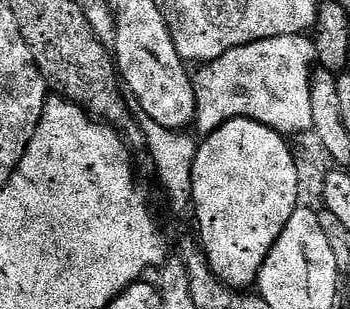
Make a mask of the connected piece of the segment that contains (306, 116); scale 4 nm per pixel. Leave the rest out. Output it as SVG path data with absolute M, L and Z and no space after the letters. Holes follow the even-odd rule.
M286 35L232 48L215 61L201 65L191 79L195 130L207 136L224 122L234 119L258 121L283 136L312 128L310 74L316 61L311 37ZM258 86L263 86L262 94Z

